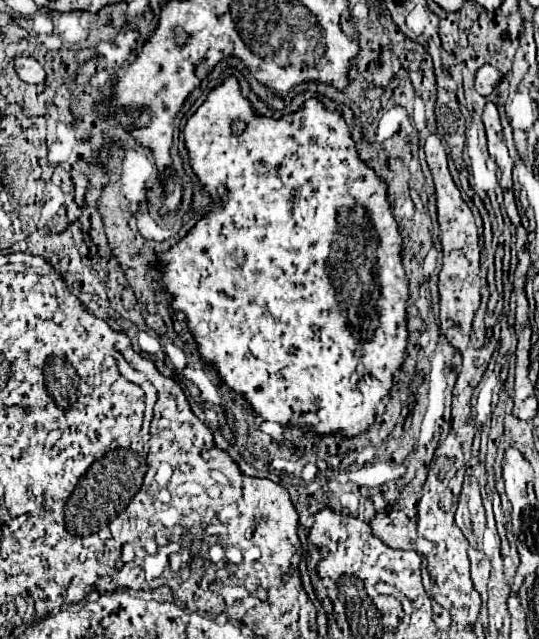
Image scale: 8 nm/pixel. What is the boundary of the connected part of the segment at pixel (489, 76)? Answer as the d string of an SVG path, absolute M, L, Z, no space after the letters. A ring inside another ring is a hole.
M484 65L484 67L480 67L478 69L478 73L476 73L476 81L474 81L474 87L476 87L476 91L480 93L480 95L490 95L492 91L494 91L494 87L500 83L500 73L498 73L498 69L494 69L492 65Z

